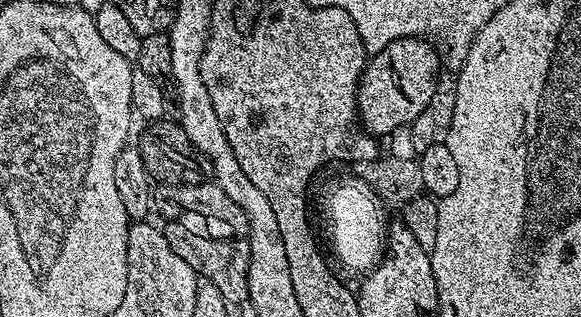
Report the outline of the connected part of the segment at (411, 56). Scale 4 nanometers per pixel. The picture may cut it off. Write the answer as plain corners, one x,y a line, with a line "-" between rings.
405,37
388,43
384,51
373,54
367,60
362,78
358,80
358,119
361,128
375,138
386,139
398,127
411,125
416,115
428,107
439,76
440,58
431,42
421,37

